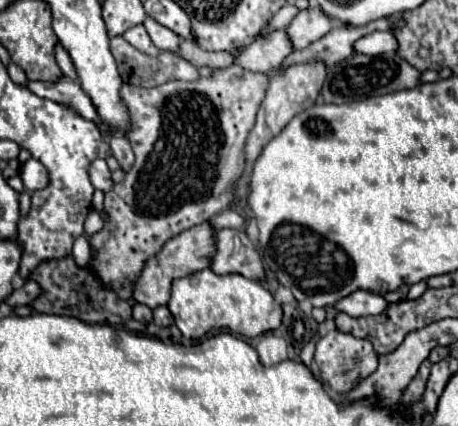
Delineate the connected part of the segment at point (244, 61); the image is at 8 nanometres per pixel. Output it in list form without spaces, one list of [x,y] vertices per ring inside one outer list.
[[[285,30],[269,32],[263,38],[257,38],[253,44],[249,44],[245,50],[239,52],[233,64],[239,64],[241,68],[249,72],[271,72],[279,68],[279,64],[293,52],[293,46],[287,38]]]

